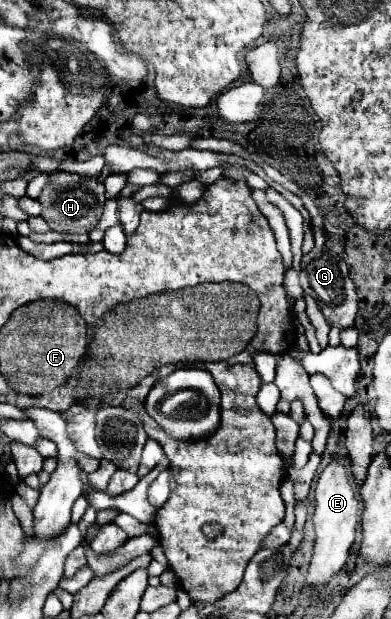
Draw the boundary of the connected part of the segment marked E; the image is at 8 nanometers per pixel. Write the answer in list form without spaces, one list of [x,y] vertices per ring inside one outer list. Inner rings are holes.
[[[352,465],[349,470],[347,466],[327,466],[317,480],[317,488],[315,488],[317,506],[313,516],[317,538],[315,538],[315,550],[313,550],[313,558],[311,558],[311,566],[307,574],[309,586],[327,584],[329,578],[343,568],[349,548],[355,540],[355,530],[357,530],[359,514],[361,514],[361,502],[353,481],[352,470]]]

